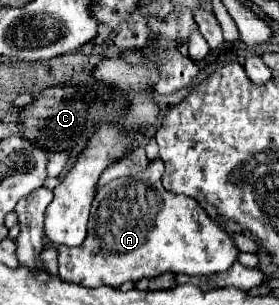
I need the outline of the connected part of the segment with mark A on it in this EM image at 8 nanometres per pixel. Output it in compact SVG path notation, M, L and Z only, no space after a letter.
M157 159L149 163L143 173L131 177L119 177L101 187L91 205L89 233L79 247L55 247L59 251L59 277L69 283L85 287L119 287L125 281L151 279L161 273L187 273L187 275L213 275L227 271L239 255L231 235L213 221L205 209L187 195L171 195L161 185L163 163Z

